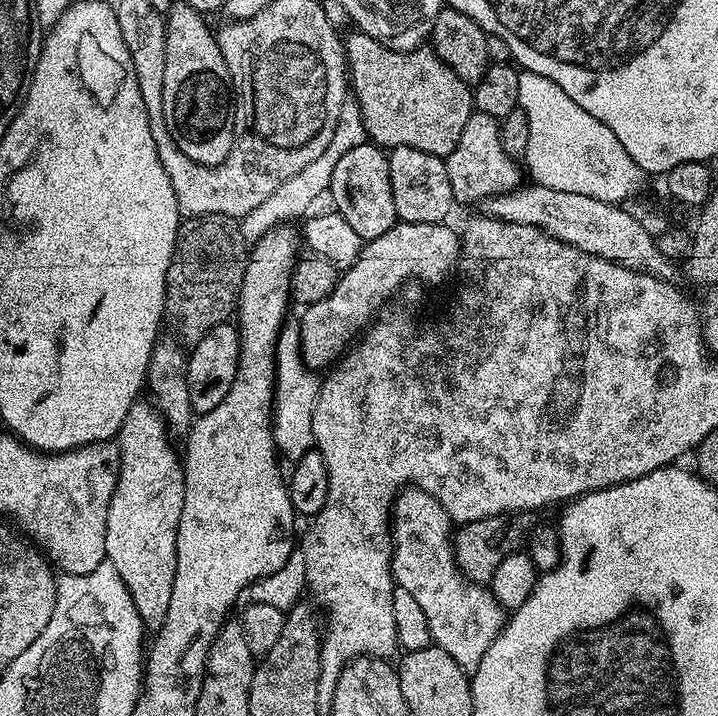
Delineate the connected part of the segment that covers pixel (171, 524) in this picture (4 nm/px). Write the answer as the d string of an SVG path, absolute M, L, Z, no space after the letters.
M137 399L136 403L130 406L118 433L119 440L118 471L114 476L114 487L104 527L104 555L107 563L112 564L114 570L118 570L138 610L141 624L145 629L159 630L166 622L166 614L170 610L170 594L174 590L176 531L182 518L184 501L184 466L178 452L176 456L168 425L147 399Z

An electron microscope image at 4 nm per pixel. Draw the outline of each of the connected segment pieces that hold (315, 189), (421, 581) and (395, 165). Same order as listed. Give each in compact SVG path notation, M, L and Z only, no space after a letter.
M345 101L342 110L339 112L338 122L335 124L334 137L330 140L330 145L326 146L322 154L313 162L310 162L305 169L300 170L298 174L292 175L263 204L258 205L257 208L240 220L240 233L243 235L245 243L256 244L272 229L292 222L288 220L292 220L300 215L300 217L303 217L308 212L306 210L323 193L325 195L331 189L334 169L342 155L356 146L367 143L367 140L360 107L357 106L355 101Z
M392 536L392 579L395 587L410 590L418 606L422 606L426 623L430 626L433 645L446 650L446 654L450 654L450 658L454 658L454 662L458 662L458 666L463 668L465 673L475 672L486 650L506 623L505 609L492 597L491 591L487 587L465 580L456 567L456 560L450 560L450 580L444 582L444 572L428 572L428 568L422 568L422 558L412 558L412 554L408 554L406 550L406 542L398 542L398 536Z
M408 146L391 149L387 157L397 221L445 223L454 207L447 163L434 154L426 154L426 150L415 150Z

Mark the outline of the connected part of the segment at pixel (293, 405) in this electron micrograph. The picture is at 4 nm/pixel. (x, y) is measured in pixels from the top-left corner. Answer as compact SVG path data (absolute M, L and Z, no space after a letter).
M292 316L285 319L276 340L276 384L273 392L272 437L275 438L277 453L288 462L295 462L302 455L313 451L314 440L318 438L314 432L316 415L319 407L320 380L308 368L300 353L301 326Z

